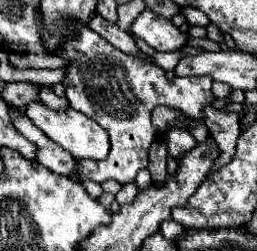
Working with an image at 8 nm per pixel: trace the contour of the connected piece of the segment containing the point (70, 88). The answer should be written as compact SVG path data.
M90 27L82 29L80 35L76 33L58 55L72 61L64 67L66 75L62 79L70 107L96 119L110 135L110 153L104 161L78 161L80 169L76 169L76 179L80 181L134 181L136 173L148 165L148 147L156 139L156 129L150 121L152 109L156 105L166 105L182 111L190 119L202 119L202 107L214 101L210 77L176 77L170 81L166 79L164 69L152 59L122 53Z

